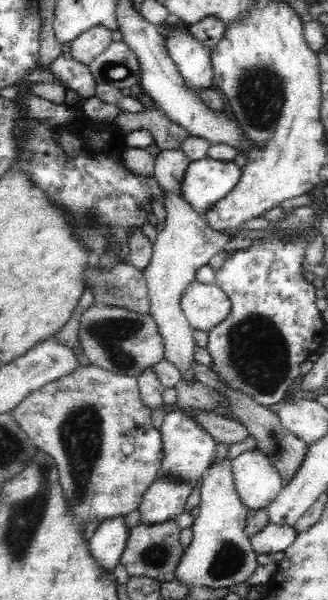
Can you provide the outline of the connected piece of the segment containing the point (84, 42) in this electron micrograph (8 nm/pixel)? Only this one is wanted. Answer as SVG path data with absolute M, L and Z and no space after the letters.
M97 26L80 33L76 39L69 42L70 52L68 55L78 63L90 68L90 65L113 42L111 32L111 30L106 30L103 26Z

